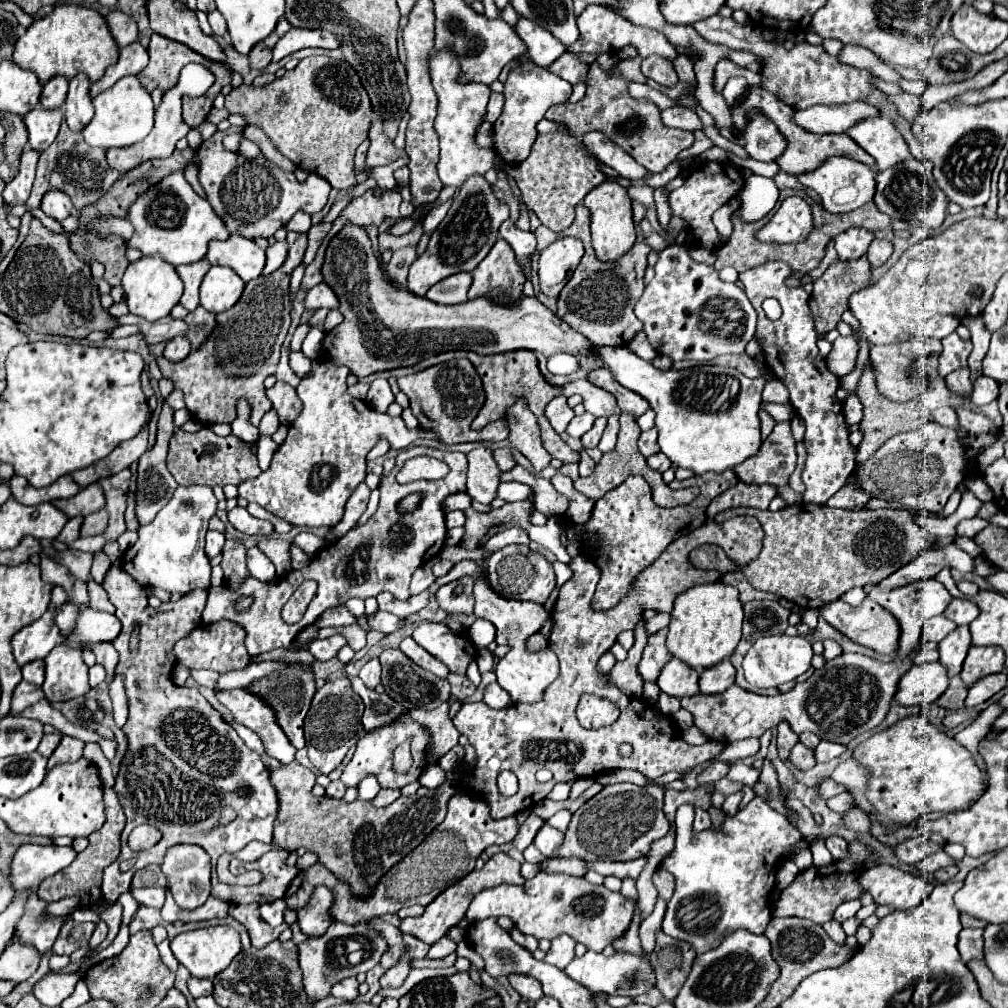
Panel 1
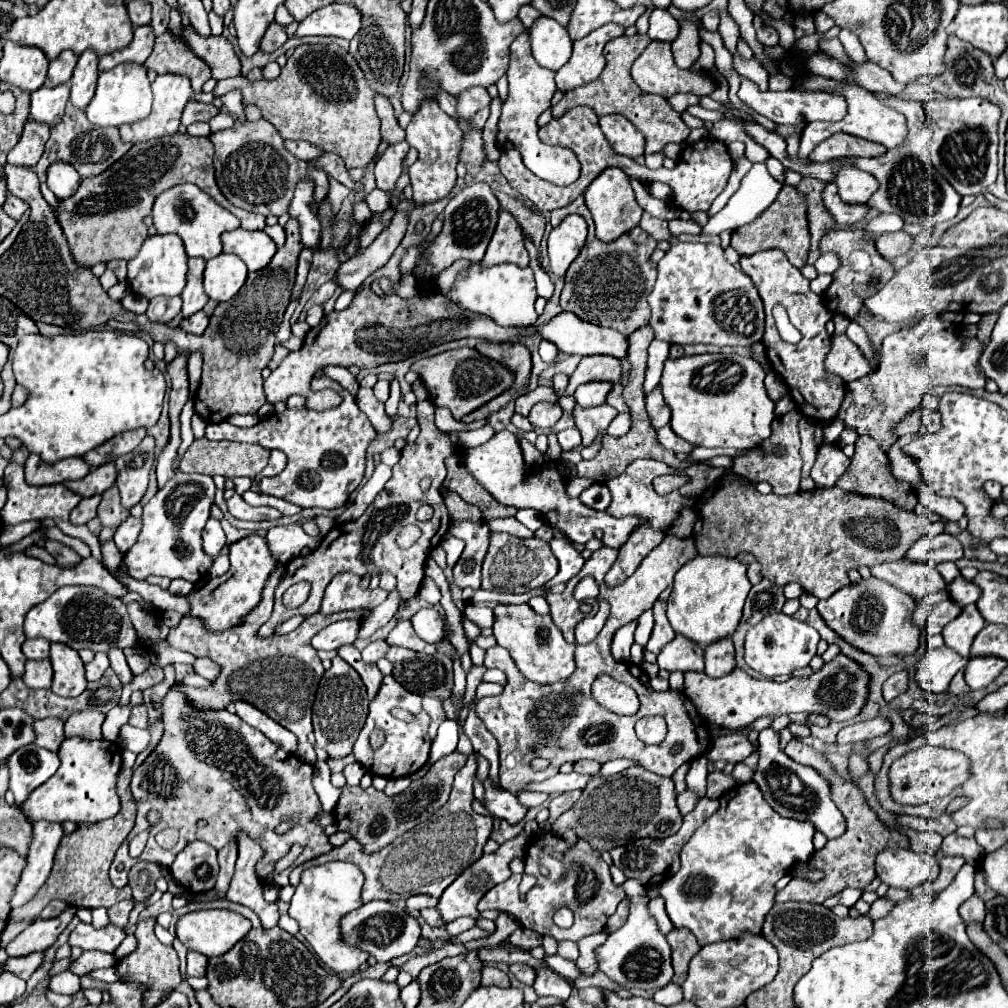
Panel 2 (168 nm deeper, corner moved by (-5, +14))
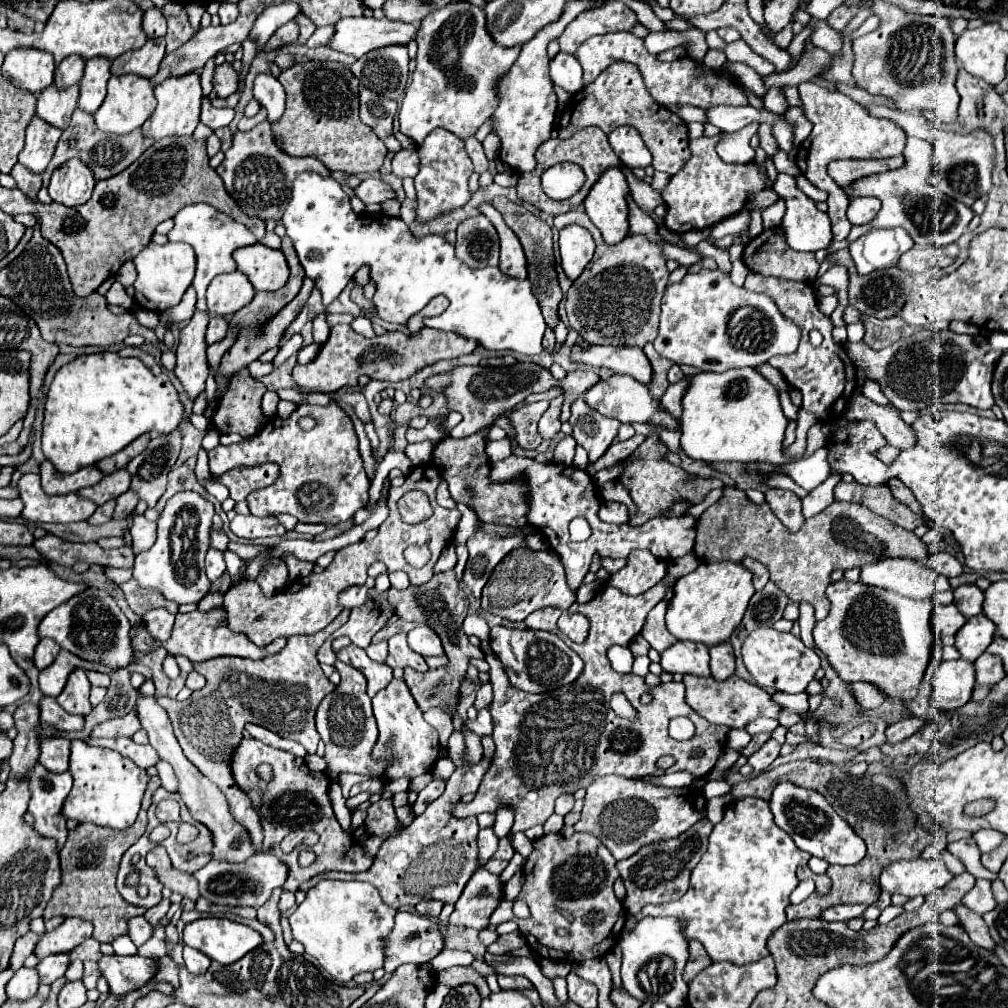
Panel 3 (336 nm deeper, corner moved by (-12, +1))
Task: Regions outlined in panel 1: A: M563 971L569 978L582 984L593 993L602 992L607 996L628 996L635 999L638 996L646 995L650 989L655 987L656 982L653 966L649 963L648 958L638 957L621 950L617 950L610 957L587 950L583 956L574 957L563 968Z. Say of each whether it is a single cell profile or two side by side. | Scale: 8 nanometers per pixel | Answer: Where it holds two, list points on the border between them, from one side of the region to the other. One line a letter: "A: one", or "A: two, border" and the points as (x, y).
A: one

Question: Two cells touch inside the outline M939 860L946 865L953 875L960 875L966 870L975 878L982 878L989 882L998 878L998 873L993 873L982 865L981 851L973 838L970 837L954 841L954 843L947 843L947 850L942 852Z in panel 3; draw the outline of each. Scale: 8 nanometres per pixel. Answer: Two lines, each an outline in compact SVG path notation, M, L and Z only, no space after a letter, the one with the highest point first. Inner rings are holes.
M968 837L954 843L947 843L947 851L955 855L963 863L966 872L971 873L975 878L982 878L989 882L998 878L998 873L993 873L982 865L981 851L973 838Z
M944 850L942 856L939 857L939 860L946 865L953 875L960 875L960 873L965 871L963 863L958 860L955 855L952 855L949 851Z

